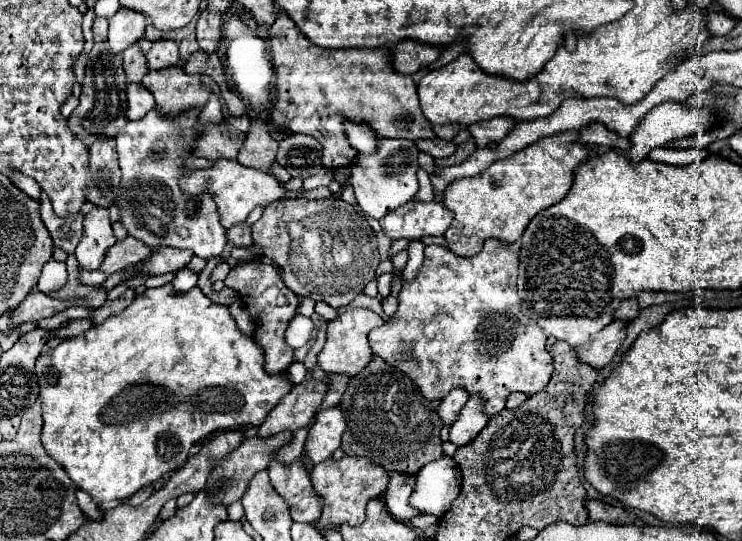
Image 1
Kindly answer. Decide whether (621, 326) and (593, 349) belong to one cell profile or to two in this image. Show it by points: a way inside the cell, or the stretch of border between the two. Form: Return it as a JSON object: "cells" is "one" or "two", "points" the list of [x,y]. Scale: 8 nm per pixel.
{"cells":"one","points":[[607,336]]}

